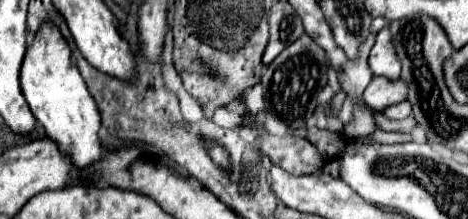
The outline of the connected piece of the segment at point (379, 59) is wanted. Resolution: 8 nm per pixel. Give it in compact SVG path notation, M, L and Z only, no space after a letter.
M385 26L375 40L375 46L369 56L369 66L373 70L373 76L385 76L389 80L397 80L401 74L401 62L397 58L397 52L393 50L393 38L389 34L389 28Z

